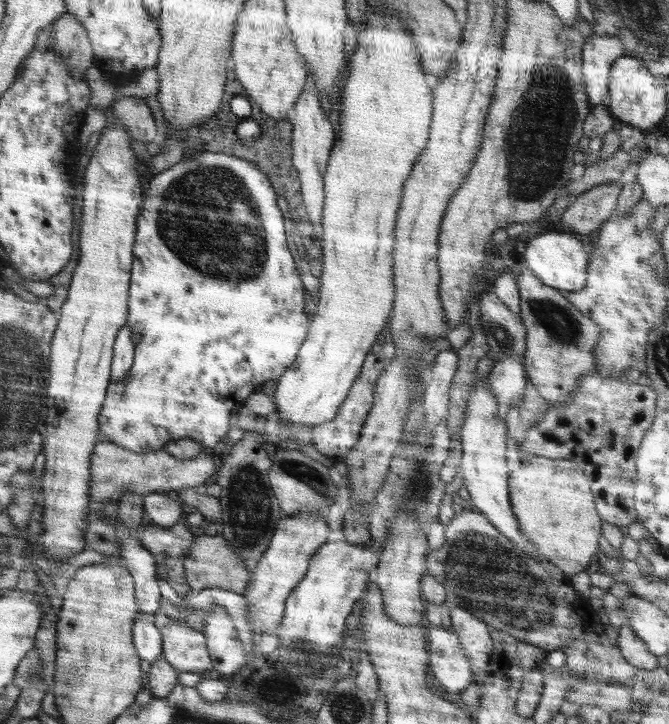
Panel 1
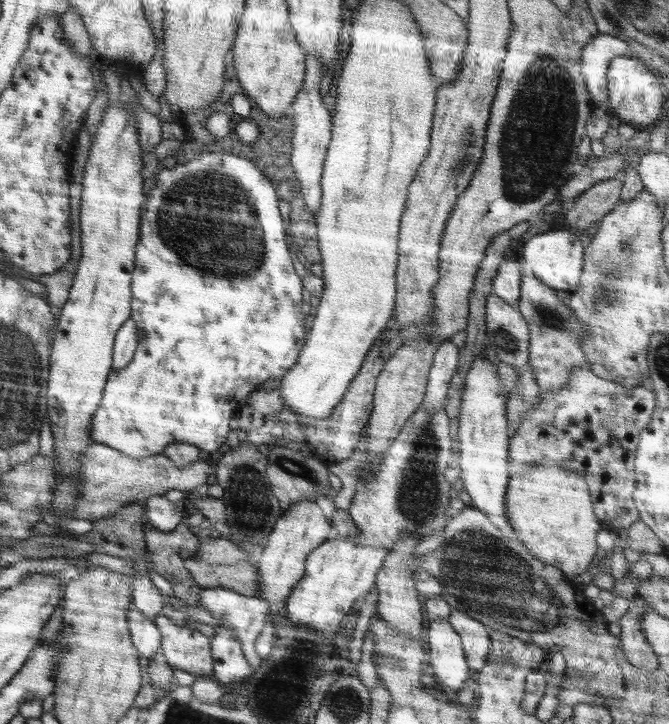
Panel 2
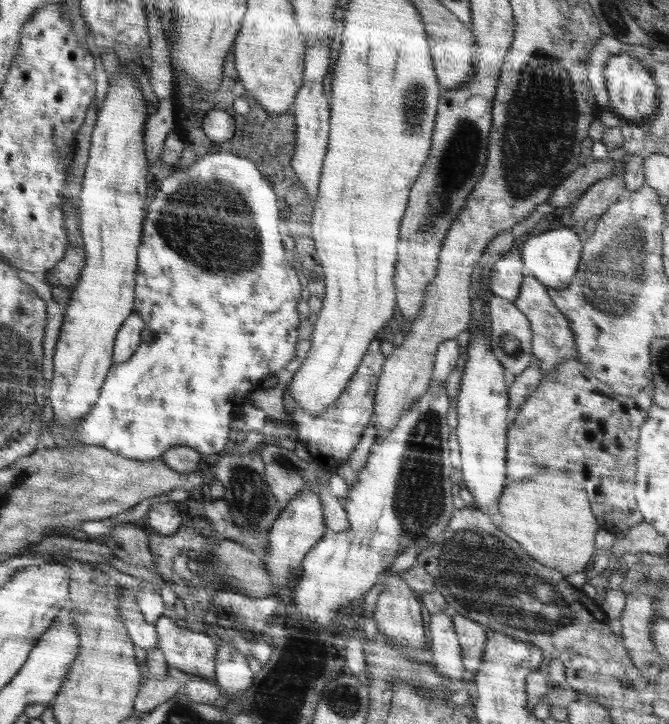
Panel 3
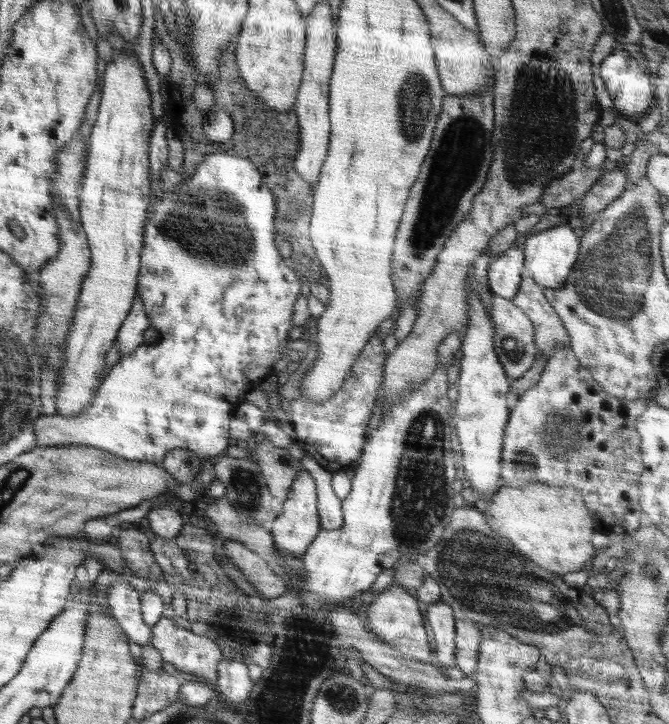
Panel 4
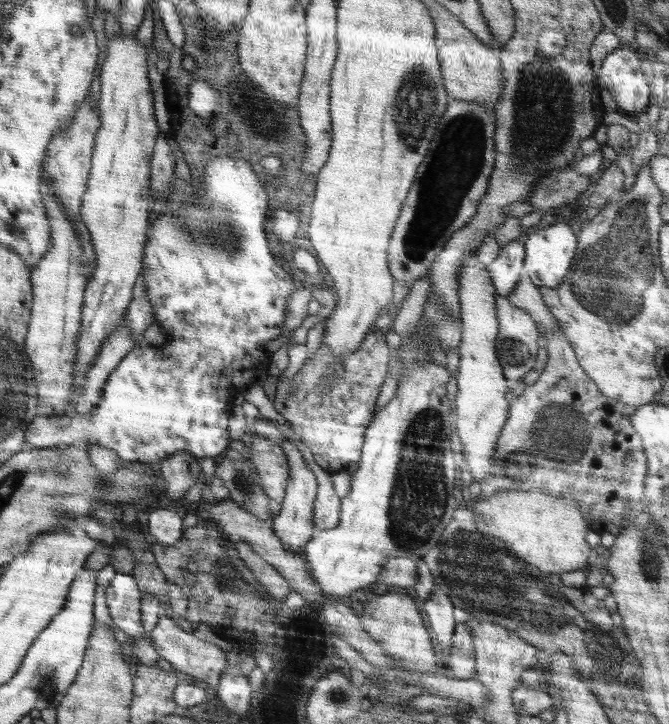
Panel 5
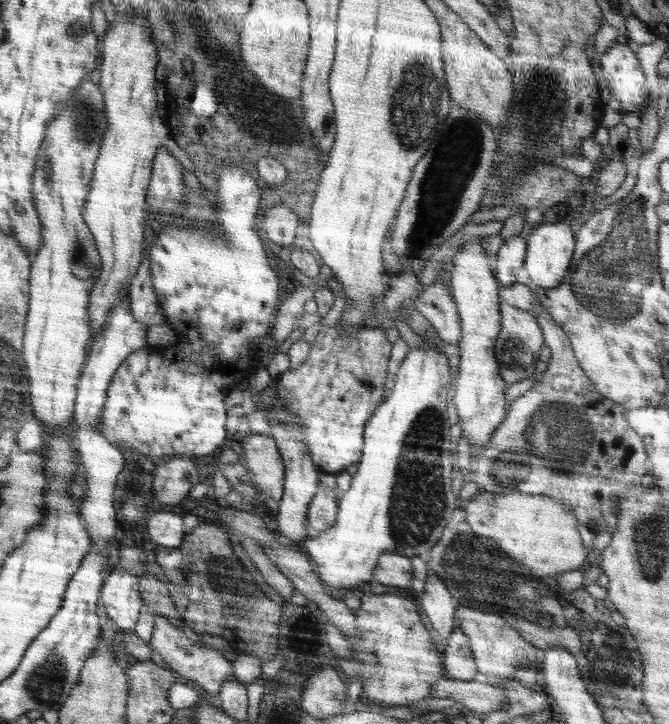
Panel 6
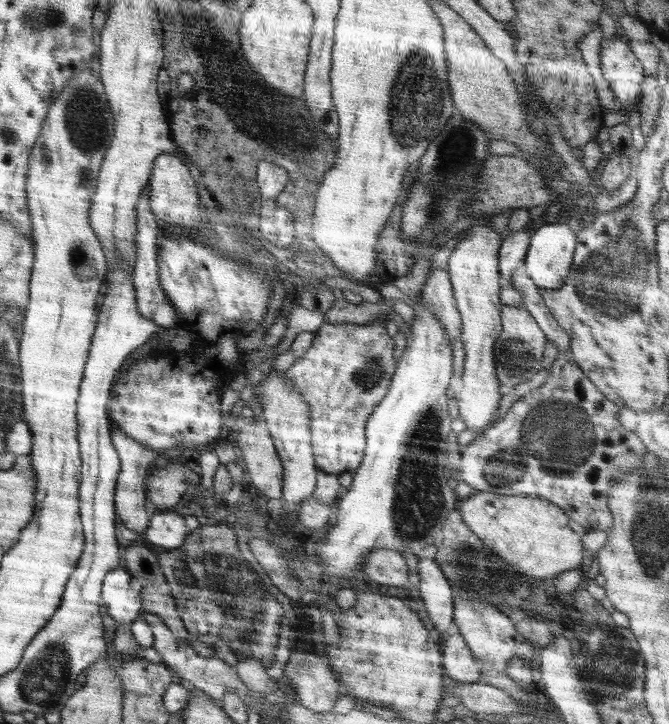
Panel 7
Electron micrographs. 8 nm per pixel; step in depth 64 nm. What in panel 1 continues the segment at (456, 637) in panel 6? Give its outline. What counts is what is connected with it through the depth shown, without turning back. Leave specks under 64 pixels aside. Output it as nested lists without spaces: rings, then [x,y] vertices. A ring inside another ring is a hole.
[[[451,608],[451,628],[459,637],[462,650],[476,672],[484,668],[491,657],[493,642],[489,627],[465,608]]]

